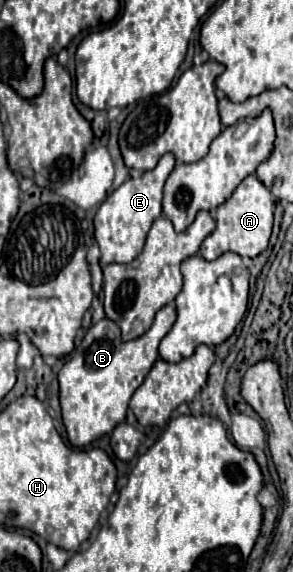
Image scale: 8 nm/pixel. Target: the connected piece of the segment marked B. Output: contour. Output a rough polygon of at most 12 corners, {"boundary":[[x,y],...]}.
{"boundary":[[176,305],[122,341],[106,317],[58,373],[62,421],[84,447],[126,419]]}

